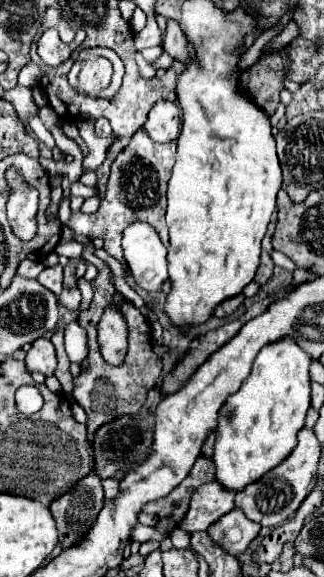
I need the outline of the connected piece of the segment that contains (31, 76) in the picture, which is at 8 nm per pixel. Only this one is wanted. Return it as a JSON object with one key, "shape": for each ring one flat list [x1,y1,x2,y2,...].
{"shape":[[30,61,22,68,18,75,18,85,25,87,34,87,40,83,42,72,39,67]]}

